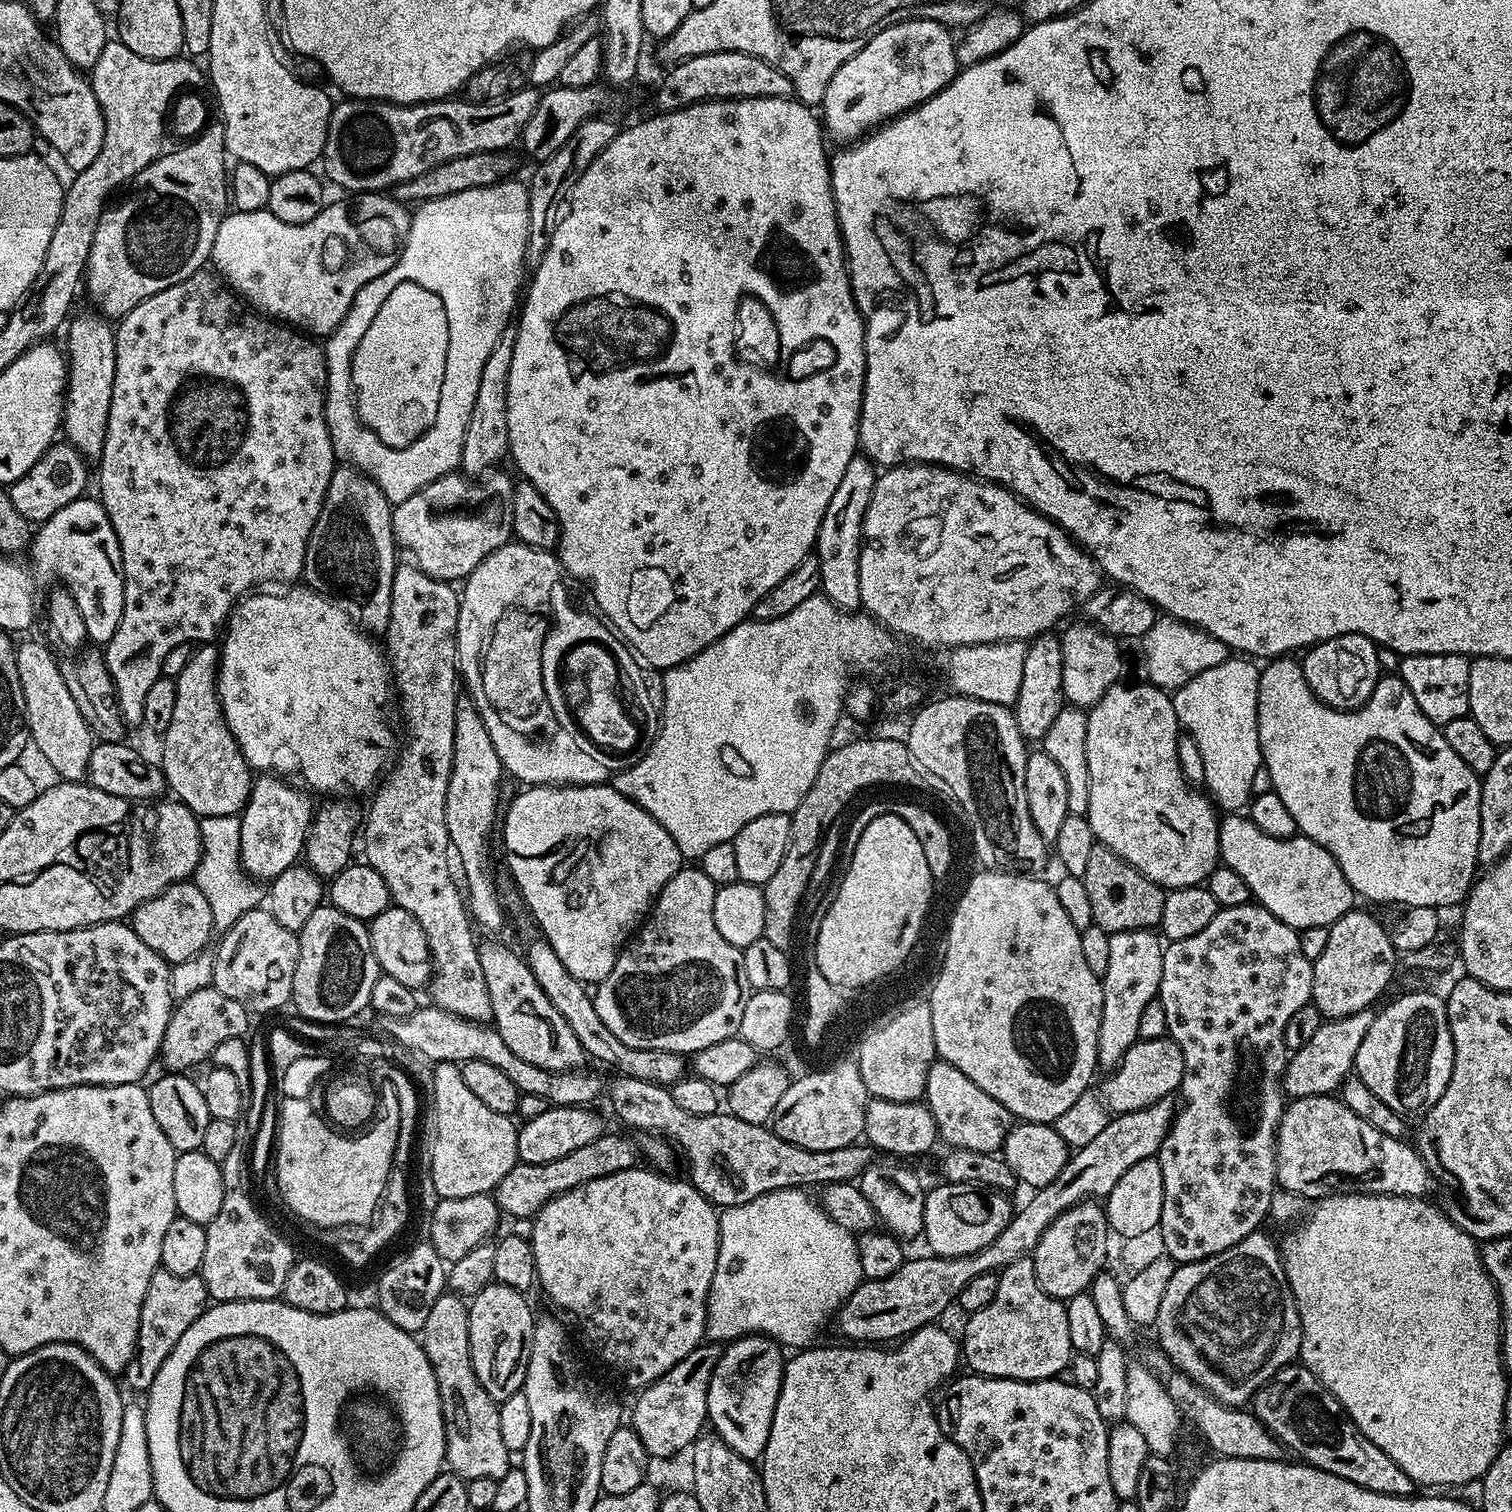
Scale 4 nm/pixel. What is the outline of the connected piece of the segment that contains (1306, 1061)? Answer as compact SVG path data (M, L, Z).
M1372 1008L1358 1010L1346 1018L1324 1020L1314 1038L1306 1046L1295 1049L1288 1057L1288 1065L1282 1077L1282 1091L1288 1098L1306 1098L1307 1096L1331 1096L1339 1089L1344 1080L1353 1075L1356 1066L1358 1046L1366 1038L1366 1030L1374 1022L1376 1012Z

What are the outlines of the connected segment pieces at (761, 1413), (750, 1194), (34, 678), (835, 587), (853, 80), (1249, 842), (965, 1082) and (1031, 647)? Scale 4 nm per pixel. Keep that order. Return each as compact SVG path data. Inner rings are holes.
M753 1334L733 1340L721 1351L720 1361L708 1387L708 1419L715 1435L721 1436L742 1458L759 1461L770 1438L770 1426L784 1377L786 1356L770 1336Z
M617 1075L615 1079L606 1088L613 1114L636 1132L659 1134L676 1148L680 1147L688 1163L690 1182L720 1210L742 1206L762 1194L783 1188L812 1190L815 1184L856 1182L874 1160L873 1149L860 1142L838 1150L806 1150L794 1146L794 1142L786 1142L771 1127L742 1122L742 1118L731 1114L689 1114L674 1103L667 1087L654 1081L624 1075Z
M28 640L17 647L16 661L24 691L24 719L31 743L34 748L36 744L41 758L60 775L57 777L61 781L83 781L88 774L94 745L93 729L66 686L61 661L56 661L51 650L36 640Z
M857 454L842 473L842 482L838 482L838 490L834 490L830 506L826 506L822 526L816 535L814 555L821 568L819 591L830 603L842 610L856 610L861 607L858 590L860 546L864 535L866 506L870 506L870 494L874 494L877 475L877 465L867 456Z
M903 20L901 24L874 34L874 38L870 38L870 42L866 42L866 46L854 54L854 58L838 66L834 78L830 78L830 86L826 86L822 124L827 135L831 139L833 136L836 140L844 140L840 142L855 142L889 120L895 120L903 112L909 112L911 108L917 108L922 102L934 98L934 94L941 92L958 71L956 40L948 32L951 31L945 25L933 20Z
M1228 814L1220 825L1220 854L1223 867L1238 870L1246 886L1250 886L1255 903L1264 905L1280 920L1287 920L1291 928L1308 928L1312 924L1327 925L1342 918L1344 912L1353 911L1354 893L1350 882L1344 880L1342 870L1336 859L1328 855L1325 848L1315 847L1307 838L1290 840L1272 840L1266 834L1258 832L1244 814Z
M942 1059L932 1061L926 1074L926 1090L923 1094L928 1108L934 1114L938 1136L948 1143L949 1149L978 1150L979 1152L999 1153L1004 1146L1008 1131L1014 1127L1014 1117L1002 1102L990 1098L982 1086L974 1086L958 1066Z
M1056 634L1038 636L1028 644L1026 662L1022 662L1022 686L1018 686L1018 698L1014 705L1014 715L1020 735L1028 742L1043 741L1046 730L1050 730L1054 718L1058 718L1058 714L1065 706L1060 636Z

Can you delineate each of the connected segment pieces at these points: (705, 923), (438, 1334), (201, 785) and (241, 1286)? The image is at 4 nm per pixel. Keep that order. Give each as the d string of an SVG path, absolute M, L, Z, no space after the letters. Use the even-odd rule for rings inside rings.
M698 866L681 867L680 872L674 874L674 878L670 878L670 882L666 882L666 886L658 894L655 904L652 905L638 931L620 951L620 957L614 962L614 970L610 970L610 974L606 974L606 978L595 985L592 1000L599 1017L602 1018L603 1025L616 1038L620 1038L626 1046L695 1054L706 1050L706 1046L714 1046L714 1042L722 1042L739 1033L742 1026L742 1010L746 1010L750 989L744 973L743 951L730 946L730 942L726 942L726 938L722 938L722 934L718 934L718 926L714 926L714 894L717 887L717 884L710 882L710 878L706 878L706 874L702 874L702 870Z
M445 1294L434 1302L430 1314L426 1317L422 1329L424 1353L434 1372L438 1384L440 1405L444 1415L444 1459L447 1467L455 1472L461 1480L467 1482L474 1478L494 1478L501 1480L513 1467L513 1453L508 1451L501 1437L499 1421L500 1405L486 1394L482 1382L478 1382L478 1374L474 1374L474 1366L470 1358L470 1322L468 1321L468 1304L465 1297Z
M212 642L201 643L193 651L190 662L182 666L182 674L174 678L174 715L170 718L170 726L162 733L162 769L167 787L175 799L200 818L234 816L243 812L254 783L253 769L248 767L234 734L230 734L220 705L220 654L221 649Z
M233 1158L225 1160L222 1165L222 1178L224 1179L224 1193L222 1194L222 1206L218 1210L218 1214L214 1214L214 1218L206 1226L206 1250L202 1254L202 1266L199 1270L199 1276L206 1282L206 1290L209 1297L216 1302L234 1302L235 1300L275 1300L281 1295L286 1286L286 1278L290 1274L293 1264L296 1263L298 1256L297 1253L292 1253L292 1248L279 1236L278 1233L272 1229L272 1224L263 1216L262 1213L256 1209L256 1204L252 1201L252 1196L248 1193L248 1188L244 1185L244 1168L246 1172L246 1164L239 1160L239 1158Z

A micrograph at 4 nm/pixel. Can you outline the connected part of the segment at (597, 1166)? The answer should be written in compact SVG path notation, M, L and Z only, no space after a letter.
M612 1130L605 1131L604 1135L594 1138L587 1146L582 1146L579 1150L573 1150L571 1154L565 1154L563 1158L554 1158L554 1162L545 1164L522 1164L517 1162L498 1182L494 1189L494 1199L499 1206L501 1213L508 1216L528 1216L535 1217L537 1212L546 1206L555 1196L566 1194L586 1182L594 1182L594 1178L606 1178L610 1174L618 1174L622 1170L630 1170L637 1167L638 1148L635 1144L624 1136Z

